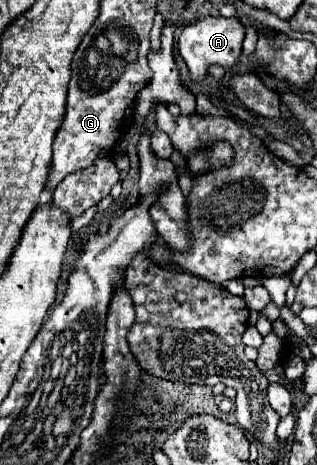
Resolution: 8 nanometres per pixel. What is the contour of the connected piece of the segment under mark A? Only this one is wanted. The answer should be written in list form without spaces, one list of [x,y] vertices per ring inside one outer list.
[[[201,17],[197,19],[195,23],[187,25],[181,35],[179,35],[179,55],[185,59],[189,71],[191,71],[191,79],[193,81],[201,81],[207,73],[207,67],[211,63],[217,63],[221,67],[231,67],[235,65],[235,61],[239,59],[241,55],[241,43],[243,43],[243,37],[245,37],[245,29],[239,21],[239,17]]]

